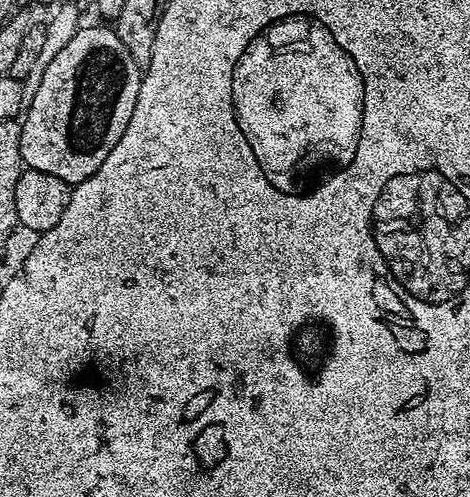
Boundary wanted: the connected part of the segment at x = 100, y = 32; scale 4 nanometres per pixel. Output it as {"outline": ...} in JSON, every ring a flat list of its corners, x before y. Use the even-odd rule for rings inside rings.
{"outline":[[93,25,90,29,78,29,67,47,44,69,39,91,27,102,19,125,22,162,30,169,47,171,47,175,63,179,71,187,95,175,95,171,103,167,107,155,111,155,115,143,119,143,123,131,127,131,127,123,131,123,142,76,135,59,131,59,127,47,123,47,116,28]]}

